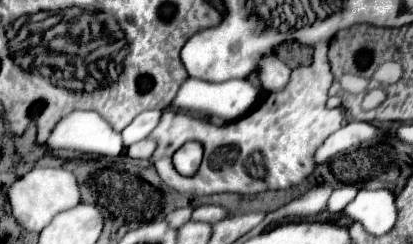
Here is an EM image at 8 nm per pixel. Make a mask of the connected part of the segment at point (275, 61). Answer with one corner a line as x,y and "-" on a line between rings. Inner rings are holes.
264,57
258,65
258,71
260,71
262,89
268,93
284,89
290,81
290,67
282,63
278,57

